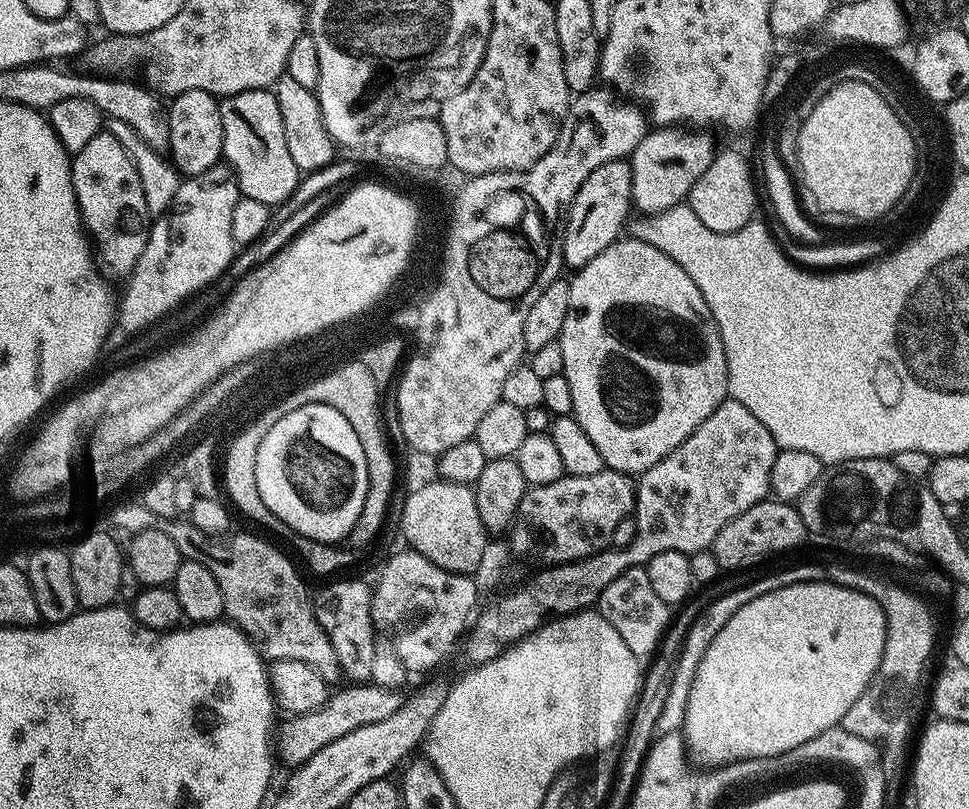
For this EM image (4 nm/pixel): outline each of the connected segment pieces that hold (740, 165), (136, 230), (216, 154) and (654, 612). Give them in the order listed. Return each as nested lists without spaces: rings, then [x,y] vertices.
[[[717,151],[710,166],[689,190],[686,203],[692,207],[694,214],[702,218],[702,226],[715,232],[733,232],[742,230],[757,215],[757,185],[753,181],[753,169],[744,161],[740,152]]]
[[[107,130],[96,133],[94,138],[81,148],[80,152],[71,157],[71,162],[72,185],[75,188],[76,201],[80,207],[80,218],[84,221],[85,233],[94,245],[95,259],[105,277],[127,277],[136,269],[138,258],[142,250],[146,250],[148,241],[153,235],[154,217],[146,206],[146,194],[142,194],[142,182],[138,178],[138,170],[126,154],[122,142],[118,142],[118,138],[114,138],[114,134],[110,134]]]
[[[186,90],[175,97],[168,108],[170,142],[168,152],[177,172],[185,177],[197,176],[221,163],[224,155],[220,100],[206,90]]]
[[[644,566],[618,574],[618,578],[614,578],[614,582],[602,590],[598,611],[602,618],[606,618],[606,622],[610,622],[610,626],[614,626],[614,630],[618,630],[622,642],[630,646],[630,654],[641,658],[651,657],[659,649],[670,623],[670,606],[658,598],[650,582],[648,569]]]

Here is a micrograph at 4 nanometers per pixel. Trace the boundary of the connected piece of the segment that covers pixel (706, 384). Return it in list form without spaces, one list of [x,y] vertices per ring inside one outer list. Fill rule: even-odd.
[[[617,240],[573,276],[576,277],[571,277],[570,280],[570,310],[566,310],[566,322],[558,337],[564,363],[562,374],[566,382],[570,382],[570,394],[574,398],[572,415],[580,423],[582,430],[586,430],[590,442],[594,442],[598,454],[602,454],[605,469],[625,474],[643,474],[650,470],[650,466],[662,462],[662,458],[669,456],[682,441],[690,438],[690,434],[694,434],[694,430],[698,430],[698,426],[702,426],[702,422],[706,422],[706,418],[710,418],[710,414],[714,414],[714,410],[729,399],[728,367],[720,331],[710,314],[710,306],[706,306],[706,298],[702,298],[702,290],[694,286],[690,274],[686,274],[686,270],[682,270],[682,266],[674,262],[674,258],[662,254],[662,250],[641,240]]]

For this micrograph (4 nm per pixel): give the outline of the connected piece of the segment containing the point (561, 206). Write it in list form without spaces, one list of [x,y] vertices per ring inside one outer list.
[[[593,87],[587,92],[579,93],[569,103],[568,112],[564,115],[564,121],[560,127],[558,138],[554,142],[554,146],[543,155],[542,158],[534,164],[533,167],[526,171],[494,171],[490,174],[478,175],[467,179],[467,187],[472,190],[479,190],[482,194],[491,195],[495,189],[521,188],[538,200],[547,212],[558,214],[565,211],[569,204],[572,203],[574,197],[577,196],[578,190],[582,184],[586,182],[586,178],[590,176],[600,165],[606,162],[627,159],[638,146],[638,142],[642,142],[645,132],[649,131],[650,124],[646,119],[645,113],[638,108],[630,112],[630,110],[622,110],[625,101],[612,95],[607,89]]]

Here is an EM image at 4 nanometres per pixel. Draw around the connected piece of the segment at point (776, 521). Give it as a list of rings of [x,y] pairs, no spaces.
[[[769,498],[750,506],[746,514],[738,514],[738,518],[726,522],[710,551],[714,554],[714,558],[718,558],[718,566],[722,570],[728,568],[744,570],[740,568],[754,563],[755,560],[764,560],[775,552],[788,552],[805,540],[806,533],[799,507],[792,502]]]

